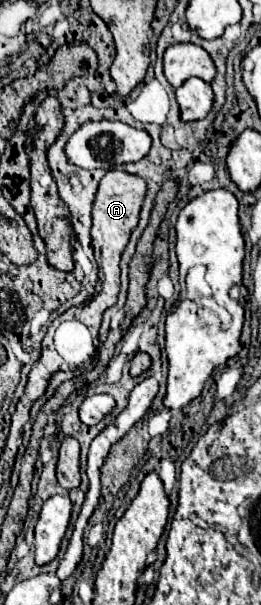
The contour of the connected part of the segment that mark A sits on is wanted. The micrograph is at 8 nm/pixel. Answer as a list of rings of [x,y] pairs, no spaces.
[[[109,170],[101,184],[99,184],[99,190],[97,190],[97,196],[95,196],[95,202],[93,202],[93,210],[91,210],[91,216],[93,216],[93,226],[91,226],[91,240],[93,240],[93,250],[95,250],[95,260],[97,260],[97,266],[99,266],[99,278],[101,278],[101,292],[95,294],[89,302],[81,304],[81,308],[71,308],[67,310],[65,314],[61,314],[57,320],[55,320],[55,328],[59,322],[65,322],[69,320],[69,316],[81,320],[85,326],[89,326],[89,332],[93,338],[97,338],[97,332],[99,332],[99,324],[101,324],[101,316],[103,312],[113,306],[117,302],[117,294],[119,294],[119,260],[121,260],[121,252],[129,240],[129,234],[131,230],[137,226],[137,220],[139,220],[139,210],[141,210],[141,204],[143,204],[143,198],[145,198],[145,192],[147,192],[147,186],[145,186],[145,180],[135,176],[135,174],[129,174],[129,172],[119,172],[119,170]]]

